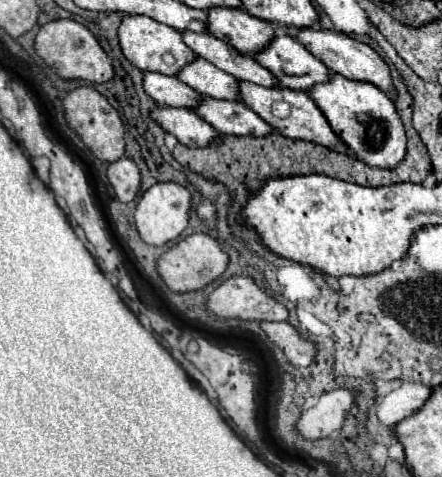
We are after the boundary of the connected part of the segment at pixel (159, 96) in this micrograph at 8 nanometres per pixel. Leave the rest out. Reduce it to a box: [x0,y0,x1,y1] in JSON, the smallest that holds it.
[144,73,202,109]

